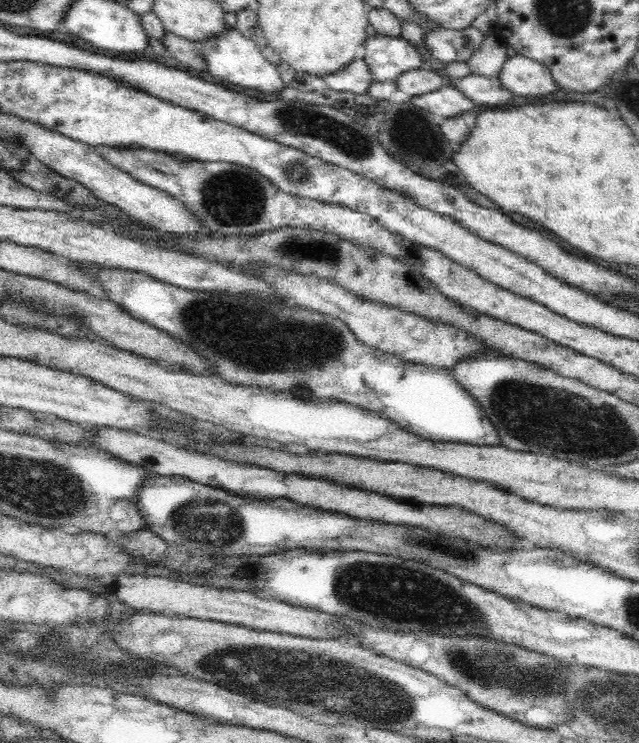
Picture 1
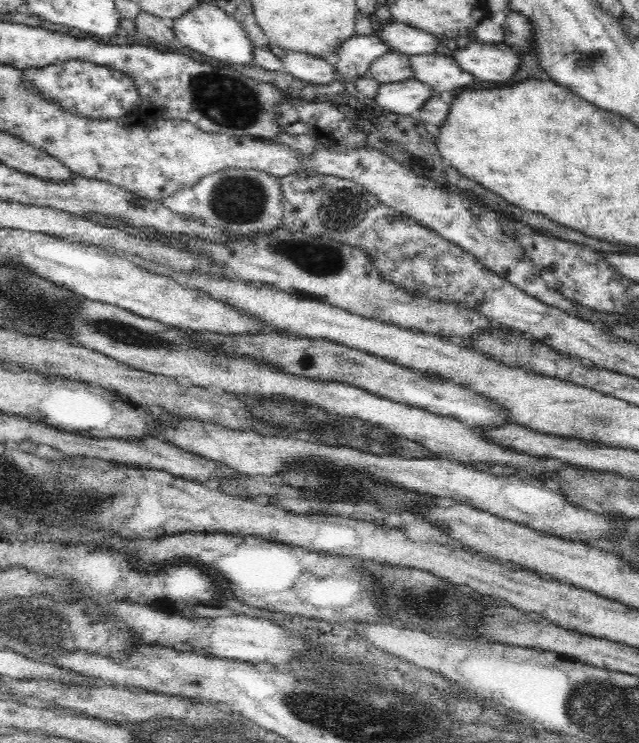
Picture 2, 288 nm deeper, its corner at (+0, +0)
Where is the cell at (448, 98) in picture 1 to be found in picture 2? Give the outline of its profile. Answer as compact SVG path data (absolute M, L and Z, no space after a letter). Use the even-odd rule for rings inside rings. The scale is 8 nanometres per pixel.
M406 80L406 82L398 82L398 84L382 84L378 88L378 96L374 96L374 100L390 110L390 112L398 112L402 116L412 114L418 110L434 96L436 92L420 82L420 80Z

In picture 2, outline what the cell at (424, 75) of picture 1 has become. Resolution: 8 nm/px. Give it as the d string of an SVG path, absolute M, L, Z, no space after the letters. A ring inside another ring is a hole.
M386 52L372 62L368 76L372 76L376 82L380 82L380 86L412 80L414 72L412 72L412 66L410 66L410 56Z

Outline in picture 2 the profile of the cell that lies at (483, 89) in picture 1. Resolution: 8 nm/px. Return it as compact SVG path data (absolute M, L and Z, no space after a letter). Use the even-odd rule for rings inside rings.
M440 54L410 56L410 66L414 72L414 80L428 84L436 94L452 92L456 88L464 90L476 80L470 72L464 72L452 56Z

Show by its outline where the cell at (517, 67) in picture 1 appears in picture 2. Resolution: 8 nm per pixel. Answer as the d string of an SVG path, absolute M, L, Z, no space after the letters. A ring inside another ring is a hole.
M462 42L452 54L464 72L484 82L506 82L520 68L520 54L508 44L486 44L486 42Z

